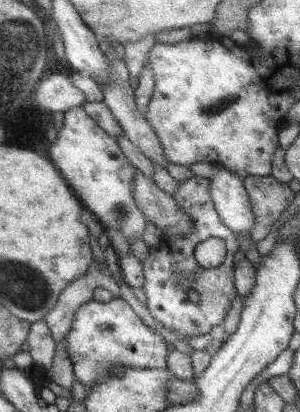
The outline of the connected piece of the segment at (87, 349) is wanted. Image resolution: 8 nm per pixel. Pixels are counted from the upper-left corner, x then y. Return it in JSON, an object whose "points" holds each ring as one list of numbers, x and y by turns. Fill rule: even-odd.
{"points":[[120,298,108,302,94,299,81,304,73,314,70,330,66,333,66,355,70,357,74,378,90,389,102,382,114,367,166,368,168,348,164,339,142,324,130,305]]}

